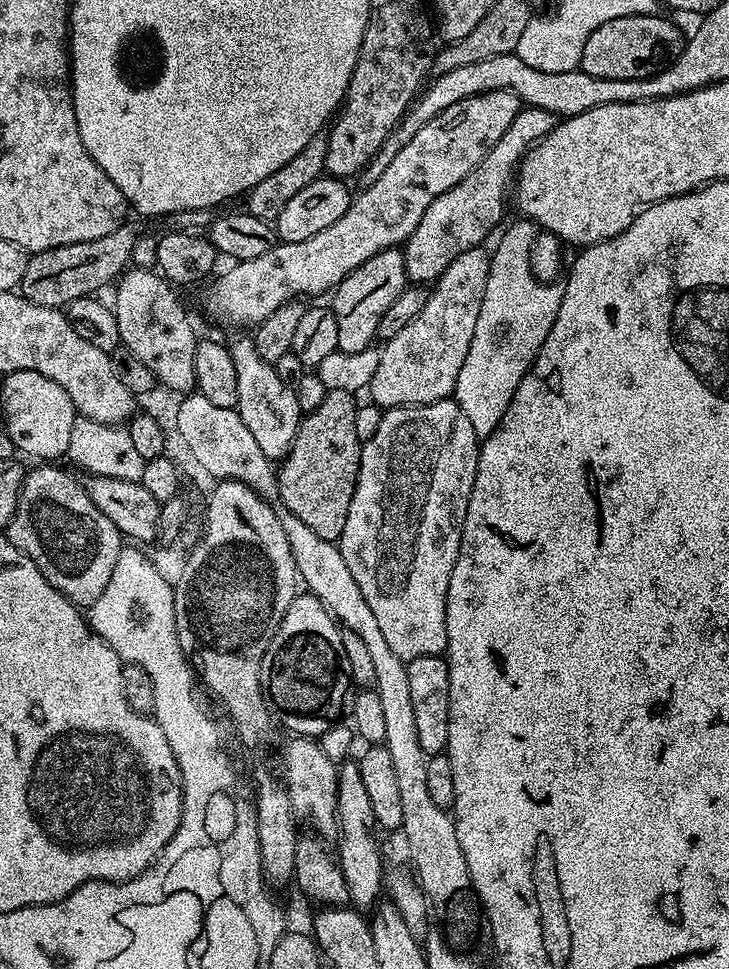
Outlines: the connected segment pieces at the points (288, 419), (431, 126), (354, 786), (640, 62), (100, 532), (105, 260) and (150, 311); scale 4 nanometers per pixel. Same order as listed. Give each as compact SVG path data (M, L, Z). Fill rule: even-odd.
M246 334L231 341L228 349L230 358L234 358L234 370L238 373L238 402L235 409L240 413L242 422L246 422L246 430L250 430L254 442L258 442L262 454L274 462L283 461L298 434L302 419L296 389L287 388L282 378L278 378L275 367L260 357L251 335Z
M487 92L466 98L462 102L454 102L454 106L442 110L438 118L430 118L430 122L426 122L426 126L422 126L418 134L414 134L414 138L410 138L410 142L406 142L406 146L398 150L398 155L394 157L394 162L390 162L390 166L386 166L382 178L378 178L374 186L363 189L359 193L361 196L357 195L353 199L346 214L342 214L342 218L338 218L334 226L322 230L322 234L314 234L314 238L306 242L278 242L259 258L233 263L232 269L225 276L218 277L216 285L208 292L208 308L212 311L213 318L228 319L232 324L261 324L287 300L320 296L324 291L327 293L341 284L345 276L358 270L362 262L374 258L374 254L382 254L382 250L387 248L400 248L408 236L414 234L418 222L422 222L422 214L426 214L430 202L434 202L438 194L446 194L450 186L458 186L458 182L462 182L462 178L466 178L466 174L470 174L470 170L474 170L474 166L478 166L478 162L486 158L490 146L494 146L494 142L498 142L498 138L506 134L506 129L510 122L514 122L521 107L520 99L513 92Z
M344 762L339 765L336 774L336 826L338 837L340 836L338 863L344 871L351 907L357 910L368 907L371 909L381 899L379 896L380 892L382 896L386 875L384 876L384 866L380 862L380 844L372 833L374 821L370 810L370 797L366 795L362 783L359 763Z
M660 15L627 16L602 22L602 26L586 38L586 46L582 46L579 71L594 74L594 78L646 80L661 68L667 68L684 51L686 36L680 33L674 21Z
M36 466L33 472L25 475L6 535L14 546L21 548L31 558L38 570L42 570L50 586L58 589L71 604L87 606L99 598L102 590L106 590L106 582L110 582L110 574L114 574L114 566L118 562L122 537L114 522L110 522L110 518L106 518L106 514L102 514L94 502L90 502L83 483L56 467L60 466Z
M126 220L119 228L103 238L90 239L89 242L68 243L50 250L33 253L23 272L19 291L32 303L44 307L64 308L79 297L95 295L99 289L109 286L125 271L131 263L134 243L145 235L143 221Z
M135 266L119 277L115 288L114 311L121 345L129 348L134 358L156 375L157 385L165 384L170 391L179 394L191 393L196 387L194 350L198 335L183 302L176 297L177 289L159 271Z

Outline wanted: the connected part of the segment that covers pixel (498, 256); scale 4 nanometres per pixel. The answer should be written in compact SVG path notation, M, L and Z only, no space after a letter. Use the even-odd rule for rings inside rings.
M527 218L517 221L499 233L500 241L496 249L491 249L482 308L454 393L456 405L466 418L470 418L470 426L474 426L474 434L478 438L494 434L498 422L502 422L502 414L506 414L506 406L510 406L510 398L514 398L514 390L518 390L518 382L522 382L536 361L542 342L546 342L558 318L558 306L562 306L564 297L559 283L544 283L531 272L531 247L538 229Z

